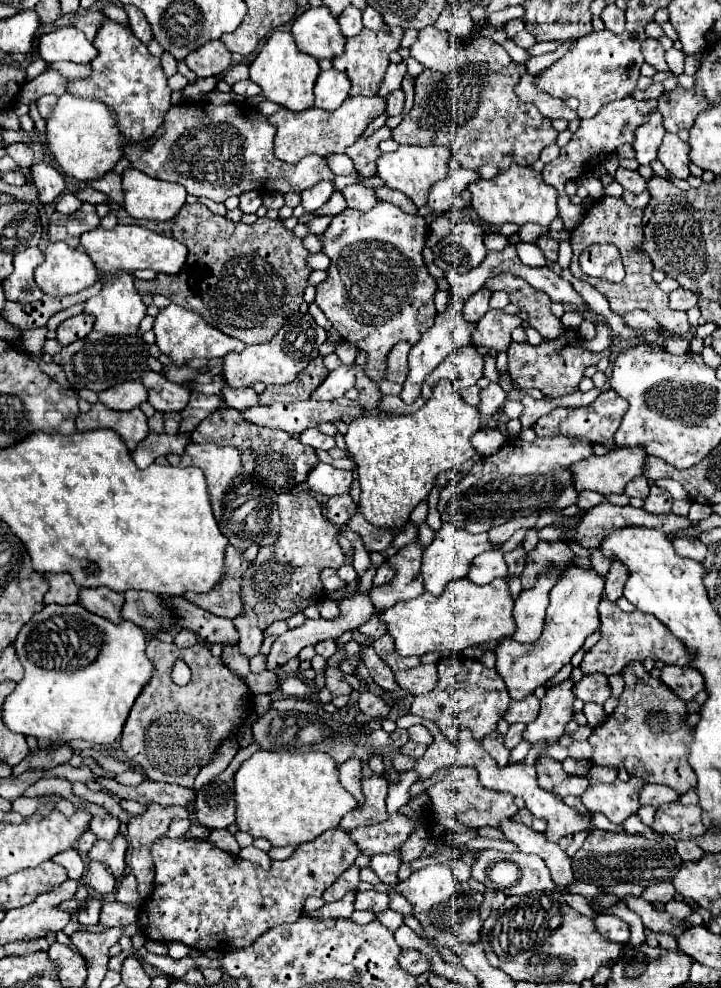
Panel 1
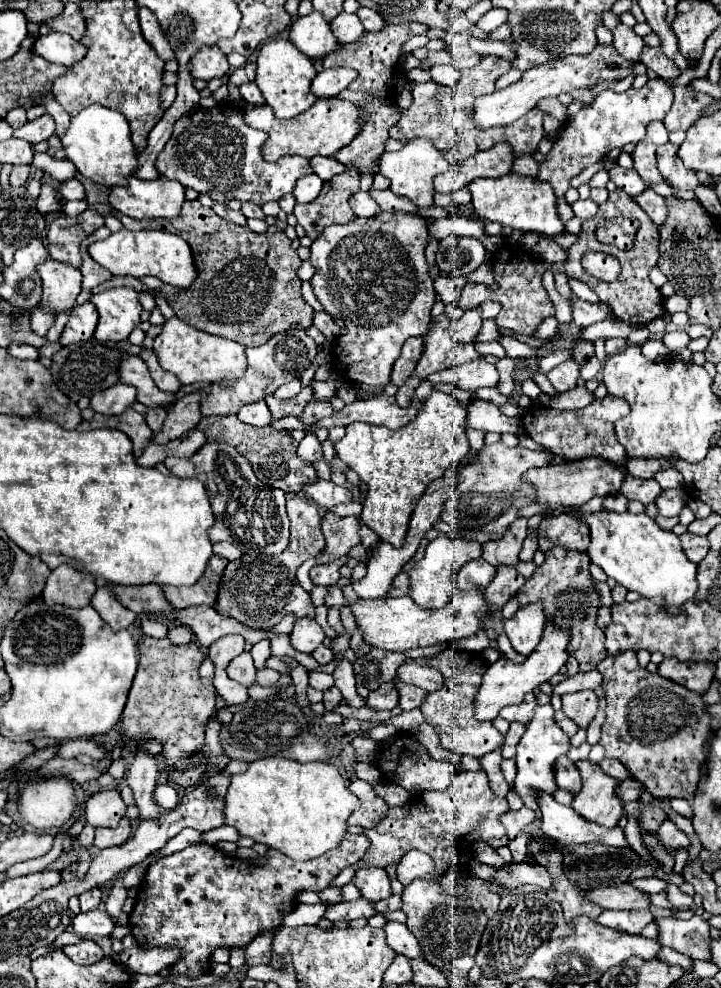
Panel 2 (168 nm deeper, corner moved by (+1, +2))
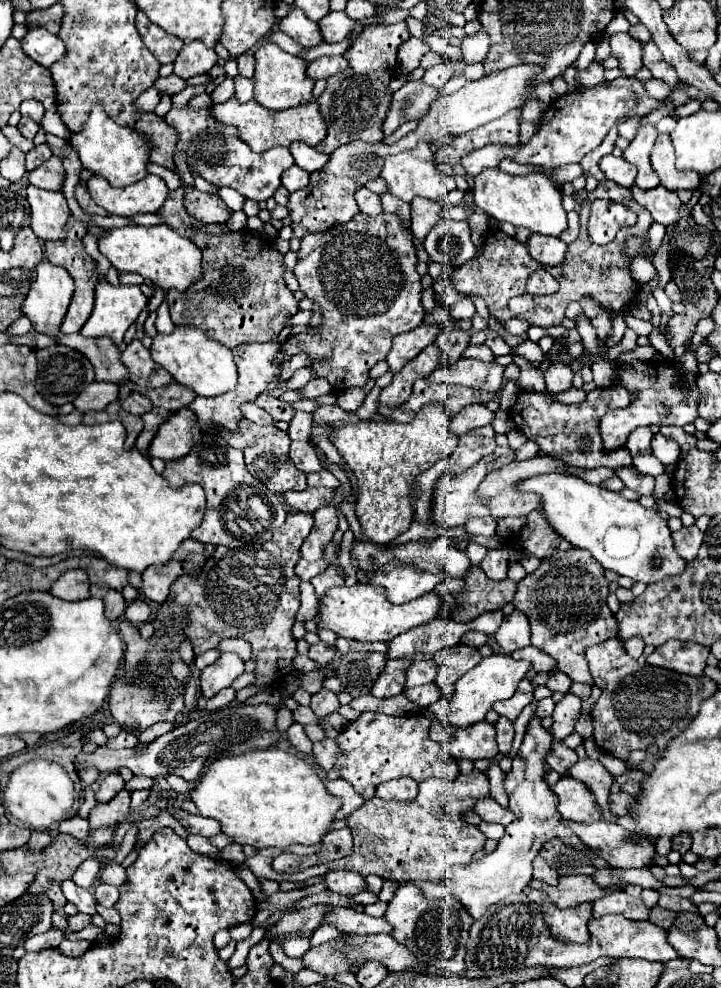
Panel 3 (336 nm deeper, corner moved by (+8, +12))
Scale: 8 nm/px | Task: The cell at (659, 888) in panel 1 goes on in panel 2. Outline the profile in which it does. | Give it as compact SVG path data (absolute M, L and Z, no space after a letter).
M628 883L616 887L598 887L588 891L588 899L598 903L604 909L648 909L650 893L638 891Z

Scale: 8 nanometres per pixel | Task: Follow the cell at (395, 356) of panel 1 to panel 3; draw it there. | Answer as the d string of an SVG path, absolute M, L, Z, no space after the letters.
M419 325L413 331L401 333L393 339L393 347L387 355L389 369L397 373L403 365L407 365L415 355L419 355L425 347L433 343L433 339L439 335L441 327L439 325Z

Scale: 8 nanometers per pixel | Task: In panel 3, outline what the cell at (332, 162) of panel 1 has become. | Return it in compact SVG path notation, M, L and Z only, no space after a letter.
M299 141L291 143L289 151L291 151L293 159L295 159L295 165L299 165L301 169L305 169L307 173L323 169L323 165L329 161L329 155L321 155L313 147L309 147L305 143L299 143Z

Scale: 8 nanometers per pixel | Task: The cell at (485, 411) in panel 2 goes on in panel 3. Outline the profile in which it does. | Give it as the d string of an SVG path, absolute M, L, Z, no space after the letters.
M467 405L465 409L461 409L453 419L451 419L451 433L455 437L475 429L475 427L481 427L481 425L487 425L491 423L495 417L495 413L491 413L485 405Z

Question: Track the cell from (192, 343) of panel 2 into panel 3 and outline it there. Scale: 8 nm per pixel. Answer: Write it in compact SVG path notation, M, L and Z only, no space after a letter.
M175 327L171 335L157 335L151 345L151 357L155 363L163 365L175 383L189 387L201 397L223 395L237 385L237 369L231 357L231 349L209 339L203 331L195 327Z

